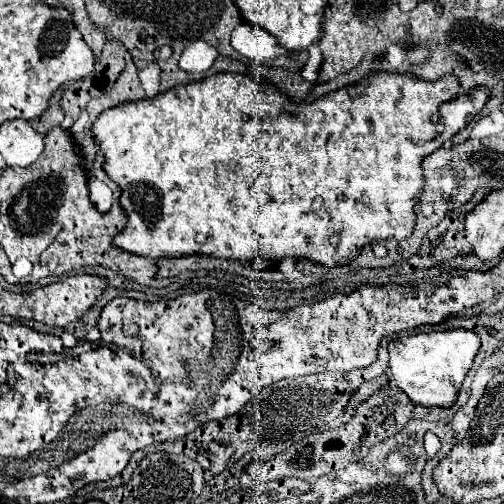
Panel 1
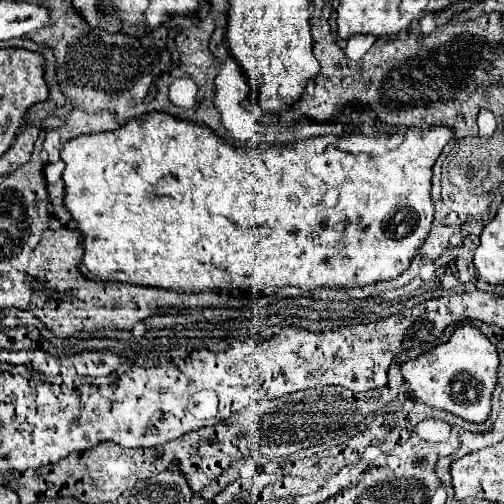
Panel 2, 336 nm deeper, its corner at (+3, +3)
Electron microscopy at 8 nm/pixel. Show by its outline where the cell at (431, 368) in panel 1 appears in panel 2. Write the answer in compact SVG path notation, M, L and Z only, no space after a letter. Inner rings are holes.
M462 325L454 331L450 341L412 361L406 361L402 365L402 375L422 403L434 409L450 411L470 423L484 423L492 411L492 393L498 383L498 363L498 351L488 337L472 325Z

